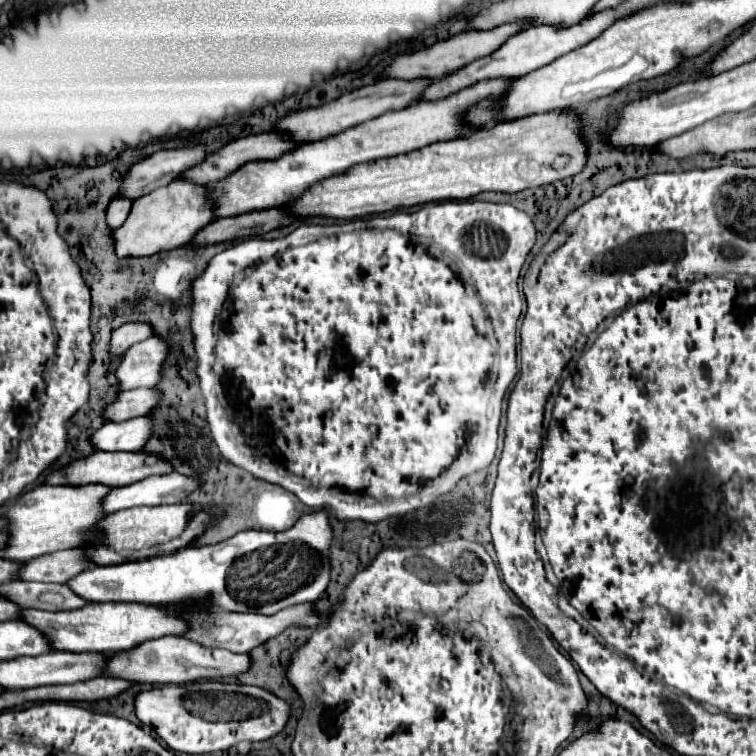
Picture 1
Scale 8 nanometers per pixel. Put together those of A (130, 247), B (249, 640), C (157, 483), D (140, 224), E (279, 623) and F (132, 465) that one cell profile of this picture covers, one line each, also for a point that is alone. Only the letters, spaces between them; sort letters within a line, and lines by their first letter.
A D
B E
C
F

